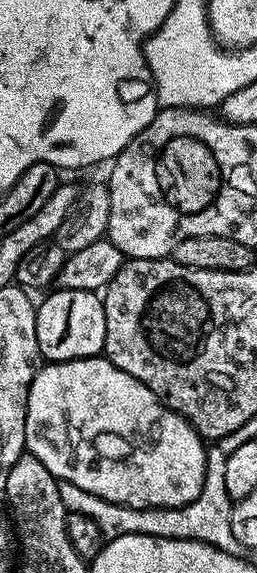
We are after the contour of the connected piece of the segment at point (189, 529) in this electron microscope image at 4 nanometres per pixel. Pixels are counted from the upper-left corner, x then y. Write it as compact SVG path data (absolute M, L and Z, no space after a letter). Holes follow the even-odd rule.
M218 445L207 448L206 477L202 485L202 493L181 507L155 507L154 509L138 509L135 513L126 505L118 505L110 501L102 501L102 497L86 493L85 490L69 482L58 481L59 496L66 511L86 513L98 525L105 540L126 537L127 535L149 535L163 539L197 539L206 545L214 545L231 555L240 555L240 542L234 537L234 529L230 529L230 500L224 484L224 466L228 456L222 453ZM132 519L144 519L137 527L132 527Z

